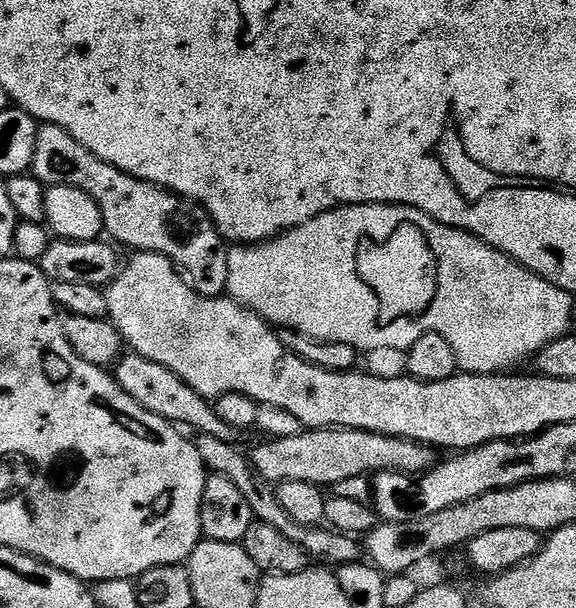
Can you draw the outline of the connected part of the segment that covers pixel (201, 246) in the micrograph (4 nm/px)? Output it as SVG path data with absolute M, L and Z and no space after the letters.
M40 124L30 172L46 186L65 184L90 194L104 219L104 232L112 235L117 245L129 244L129 249L170 258L192 287L204 296L227 293L229 245L209 218L208 211L195 200L185 200L175 192L147 184L110 166L110 162L98 158L98 154L90 154L82 142L74 142L66 130L53 124Z

